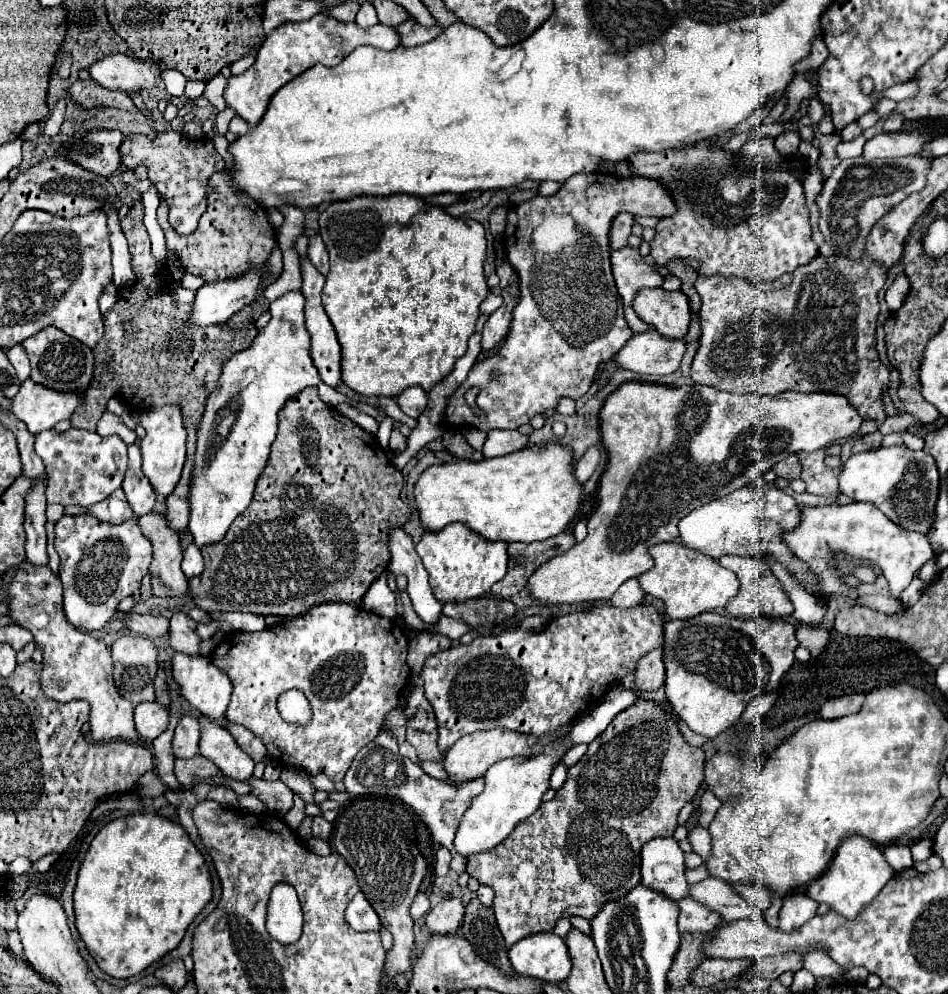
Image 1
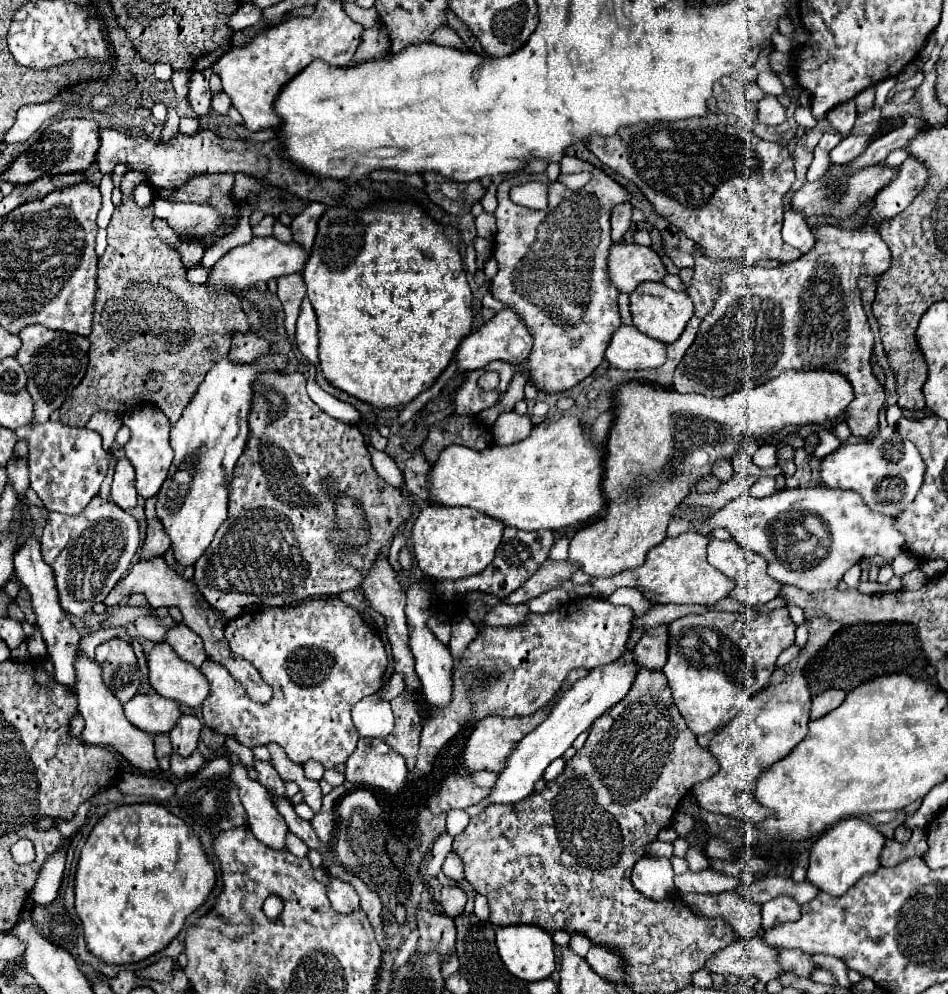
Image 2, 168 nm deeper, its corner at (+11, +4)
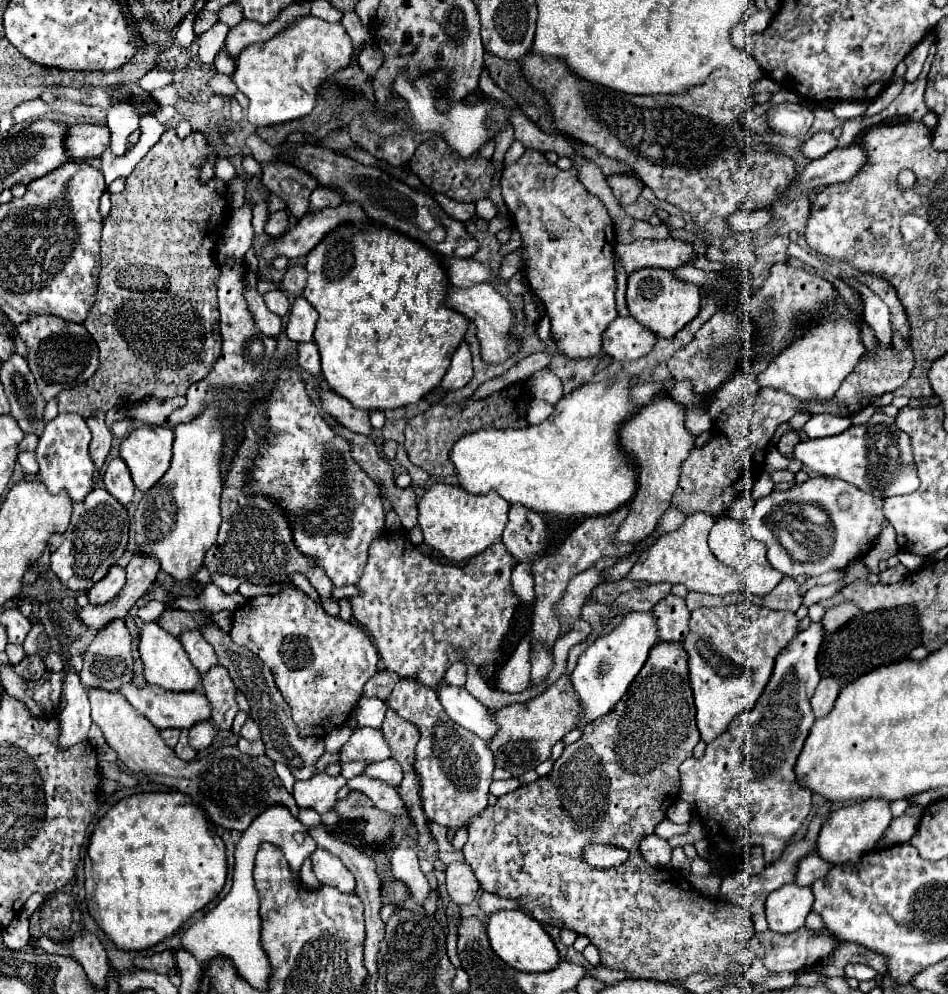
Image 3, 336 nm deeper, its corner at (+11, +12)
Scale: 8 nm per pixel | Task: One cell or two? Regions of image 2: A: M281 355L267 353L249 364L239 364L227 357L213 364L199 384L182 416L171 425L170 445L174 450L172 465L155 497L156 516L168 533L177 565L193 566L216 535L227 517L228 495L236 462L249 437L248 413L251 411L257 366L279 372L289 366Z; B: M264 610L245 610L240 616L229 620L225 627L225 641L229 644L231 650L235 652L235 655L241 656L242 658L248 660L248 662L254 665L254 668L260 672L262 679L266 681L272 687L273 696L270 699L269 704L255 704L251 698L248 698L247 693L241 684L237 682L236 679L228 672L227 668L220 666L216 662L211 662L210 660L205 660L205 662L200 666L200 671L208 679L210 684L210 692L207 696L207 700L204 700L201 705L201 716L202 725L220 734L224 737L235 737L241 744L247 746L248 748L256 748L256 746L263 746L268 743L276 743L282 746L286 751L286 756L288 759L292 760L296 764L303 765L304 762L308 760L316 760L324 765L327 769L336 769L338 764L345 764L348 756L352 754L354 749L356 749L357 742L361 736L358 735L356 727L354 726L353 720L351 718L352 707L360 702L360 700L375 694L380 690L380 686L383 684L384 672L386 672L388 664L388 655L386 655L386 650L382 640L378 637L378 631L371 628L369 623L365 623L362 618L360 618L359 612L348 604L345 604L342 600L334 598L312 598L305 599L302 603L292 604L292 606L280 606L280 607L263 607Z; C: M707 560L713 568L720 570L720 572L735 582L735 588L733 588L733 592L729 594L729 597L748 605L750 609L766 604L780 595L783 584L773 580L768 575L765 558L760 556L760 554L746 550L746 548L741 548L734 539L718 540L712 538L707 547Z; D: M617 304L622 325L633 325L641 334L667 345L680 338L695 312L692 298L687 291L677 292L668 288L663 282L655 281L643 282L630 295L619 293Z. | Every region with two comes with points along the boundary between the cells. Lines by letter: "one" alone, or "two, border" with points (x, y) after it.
A: one
B: one
C: one
D: two, border (629, 295), (628, 306), (633, 324)

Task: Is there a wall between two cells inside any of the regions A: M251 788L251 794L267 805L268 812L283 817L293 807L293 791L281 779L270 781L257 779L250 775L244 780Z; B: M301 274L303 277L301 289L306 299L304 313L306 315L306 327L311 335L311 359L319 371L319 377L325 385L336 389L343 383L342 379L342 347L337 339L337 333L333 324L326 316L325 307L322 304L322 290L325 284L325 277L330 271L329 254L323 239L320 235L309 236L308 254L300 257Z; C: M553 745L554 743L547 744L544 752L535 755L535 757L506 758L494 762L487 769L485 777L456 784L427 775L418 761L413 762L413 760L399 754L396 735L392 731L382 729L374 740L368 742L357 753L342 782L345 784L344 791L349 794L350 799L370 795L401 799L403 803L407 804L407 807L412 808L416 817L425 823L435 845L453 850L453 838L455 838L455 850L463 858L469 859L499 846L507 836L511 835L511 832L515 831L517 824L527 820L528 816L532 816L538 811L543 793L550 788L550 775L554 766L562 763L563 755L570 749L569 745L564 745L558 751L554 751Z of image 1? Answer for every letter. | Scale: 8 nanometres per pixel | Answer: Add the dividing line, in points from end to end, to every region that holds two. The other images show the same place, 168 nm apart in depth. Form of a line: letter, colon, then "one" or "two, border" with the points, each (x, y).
A: one
B: two, border (306, 257), (314, 267), (325, 276)
C: two, border (484, 777), (483, 789), (470, 802), (462, 814), (455, 837)

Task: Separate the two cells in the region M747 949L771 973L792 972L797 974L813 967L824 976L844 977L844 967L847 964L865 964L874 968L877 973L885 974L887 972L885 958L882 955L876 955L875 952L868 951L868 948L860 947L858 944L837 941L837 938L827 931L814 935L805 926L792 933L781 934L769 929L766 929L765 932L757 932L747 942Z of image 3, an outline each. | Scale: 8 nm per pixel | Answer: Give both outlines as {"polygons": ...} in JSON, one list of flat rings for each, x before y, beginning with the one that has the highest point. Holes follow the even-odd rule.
{"polygons":[[[802,926,802,928,792,933,781,934,769,929,766,929,765,932,757,932,747,942,747,949,752,952,757,961,761,961,769,972,792,972,797,974,813,967,813,964,821,960,821,957,825,957,835,944,837,944,837,938,834,938,830,932,823,931,819,935,814,935,805,926]],[[842,943,837,944,821,960,813,964,813,969,824,976,838,977,845,976,844,967,847,964,865,964,871,966,880,974,887,972,885,958,876,955,875,952,868,951,868,948,860,947,858,944]]]}

